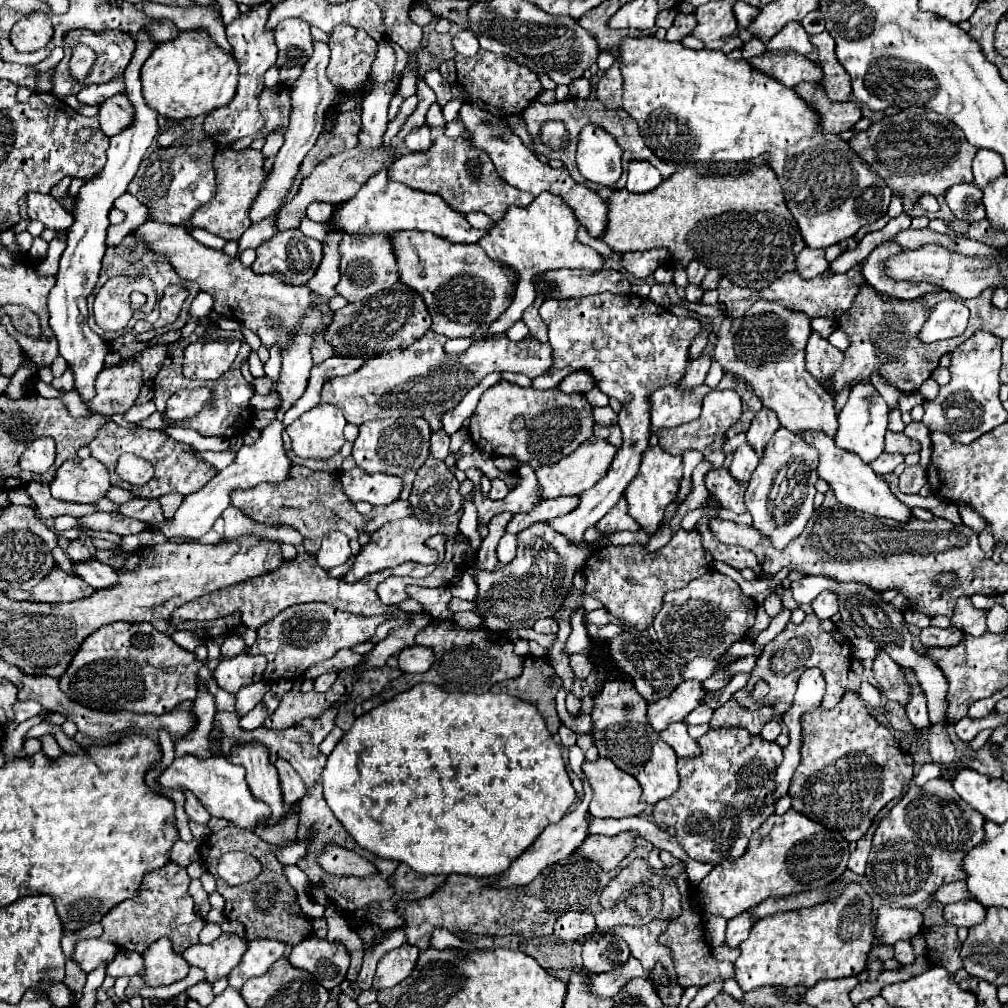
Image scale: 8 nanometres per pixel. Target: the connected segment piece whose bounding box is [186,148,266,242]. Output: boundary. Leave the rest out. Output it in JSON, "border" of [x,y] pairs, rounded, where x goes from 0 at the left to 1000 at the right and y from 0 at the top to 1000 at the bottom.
{"border":[[[214,149],[212,153],[212,171],[214,171],[214,194],[198,204],[190,216],[185,220],[187,230],[190,230],[192,226],[202,226],[208,232],[214,232],[222,238],[232,238],[236,240],[238,234],[244,230],[248,218],[244,216],[244,206],[248,206],[248,200],[254,196],[256,192],[256,185],[264,179],[262,173],[262,157],[258,151],[254,149]]]}

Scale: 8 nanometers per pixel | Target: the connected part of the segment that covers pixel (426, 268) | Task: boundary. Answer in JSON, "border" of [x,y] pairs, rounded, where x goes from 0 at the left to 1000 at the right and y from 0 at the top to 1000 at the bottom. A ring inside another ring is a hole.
{"border":[[[403,228],[387,230],[385,238],[393,252],[397,278],[421,294],[429,313],[429,325],[435,331],[442,331],[444,335],[464,335],[472,327],[472,323],[482,319],[488,321],[506,304],[506,300],[502,300],[502,278],[500,278],[500,272],[504,272],[506,264],[490,260],[472,242],[448,242],[427,230],[403,230]]]}

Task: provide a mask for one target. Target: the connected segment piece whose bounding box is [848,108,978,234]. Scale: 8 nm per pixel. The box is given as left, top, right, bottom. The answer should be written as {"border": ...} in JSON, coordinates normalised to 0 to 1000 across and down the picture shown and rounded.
{"border":[[[899,107],[887,115],[879,115],[873,121],[867,121],[861,129],[845,135],[841,143],[867,167],[873,177],[879,179],[879,185],[895,196],[897,212],[903,216],[919,214],[919,210],[909,208],[905,202],[915,190],[923,190],[933,202],[933,208],[923,212],[923,216],[935,216],[948,232],[958,232],[952,226],[952,220],[938,206],[937,190],[946,183],[964,181],[964,159],[970,147],[958,141],[954,129],[946,125],[946,121],[921,107]]]}

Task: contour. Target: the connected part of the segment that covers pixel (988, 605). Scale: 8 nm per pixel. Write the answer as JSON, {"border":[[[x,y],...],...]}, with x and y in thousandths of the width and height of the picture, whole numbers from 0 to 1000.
{"border":[[[967,589],[966,591],[963,592],[963,596],[968,603],[975,604],[978,606],[983,604],[988,597],[986,591],[974,589]]]}

